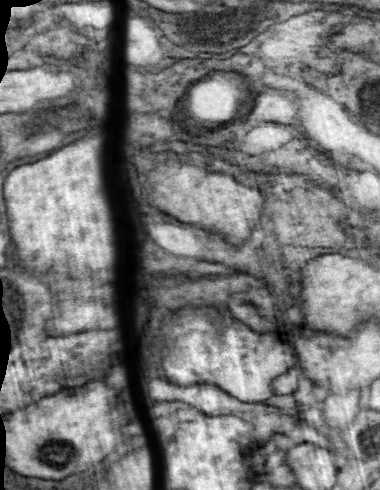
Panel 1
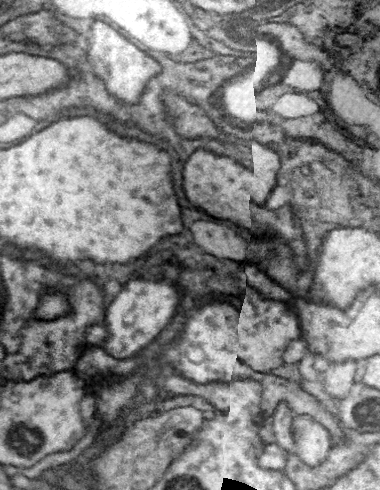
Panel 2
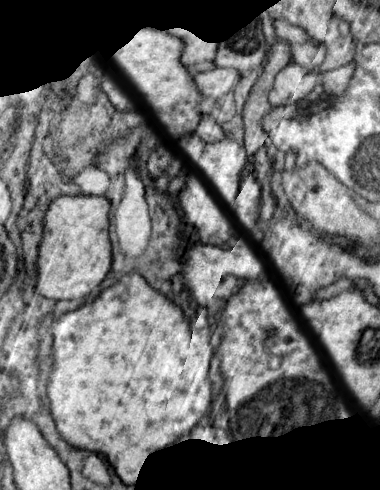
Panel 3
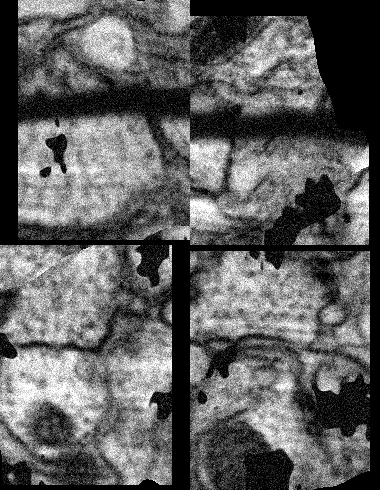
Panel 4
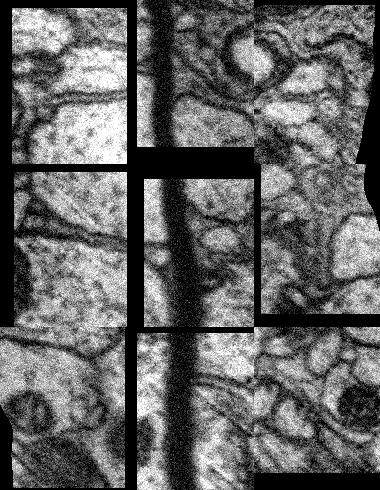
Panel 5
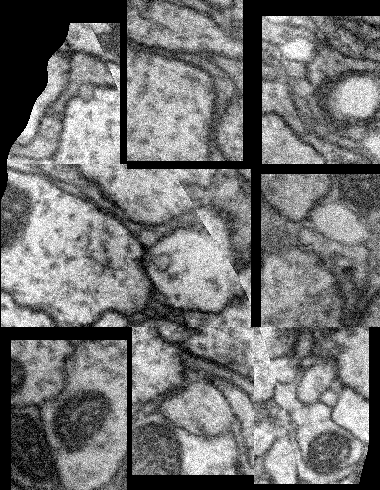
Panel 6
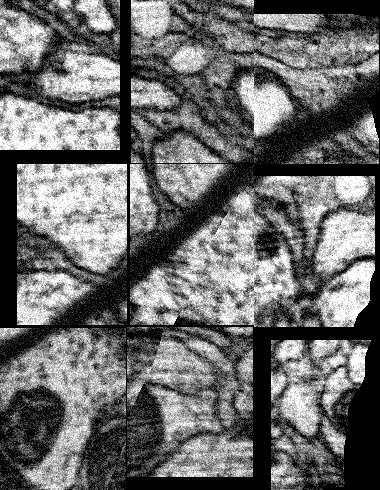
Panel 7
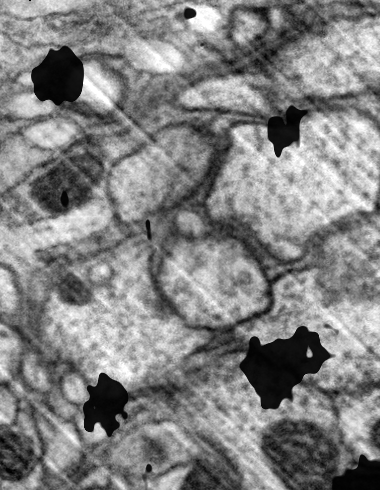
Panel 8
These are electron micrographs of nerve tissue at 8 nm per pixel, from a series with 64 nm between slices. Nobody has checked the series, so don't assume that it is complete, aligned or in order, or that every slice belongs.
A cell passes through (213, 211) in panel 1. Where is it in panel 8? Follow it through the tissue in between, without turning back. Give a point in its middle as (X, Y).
(175, 160)

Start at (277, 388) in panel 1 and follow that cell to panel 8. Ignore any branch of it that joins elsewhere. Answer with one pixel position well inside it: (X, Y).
(73, 387)

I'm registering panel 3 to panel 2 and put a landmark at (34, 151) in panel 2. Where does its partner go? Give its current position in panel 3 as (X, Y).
(109, 441)

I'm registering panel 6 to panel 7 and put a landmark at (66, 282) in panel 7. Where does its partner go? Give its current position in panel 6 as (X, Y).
(110, 223)

